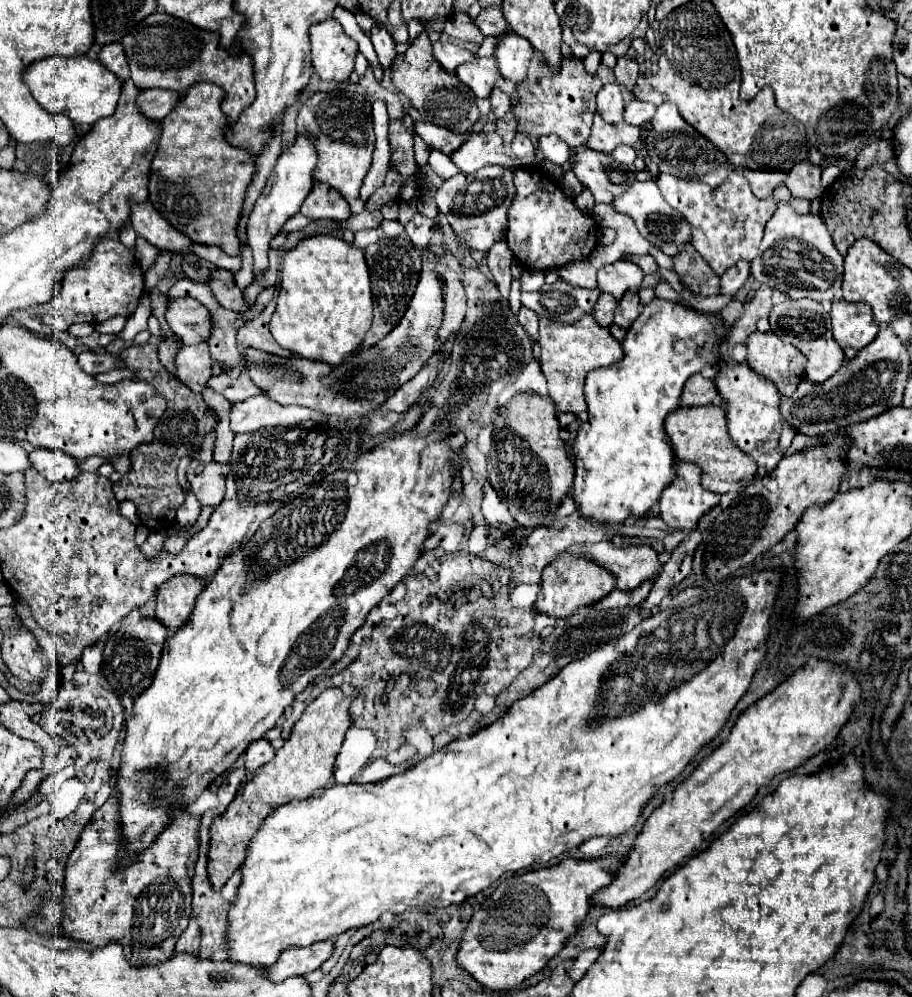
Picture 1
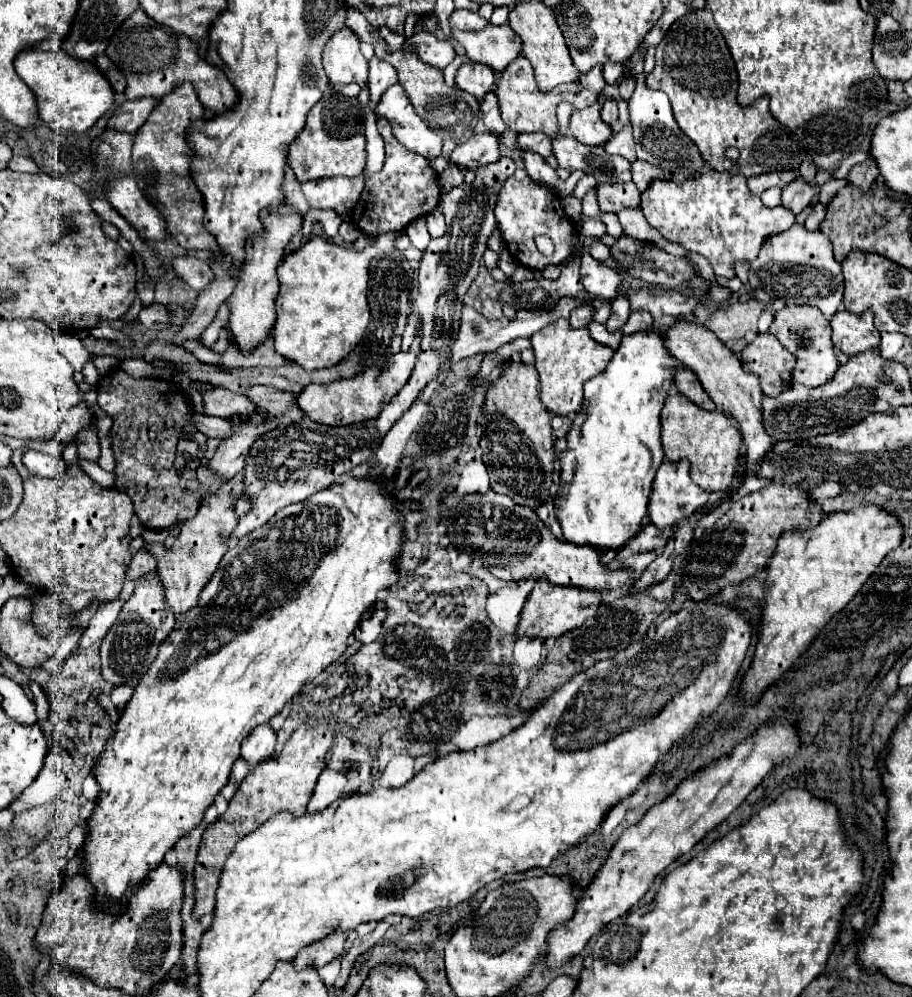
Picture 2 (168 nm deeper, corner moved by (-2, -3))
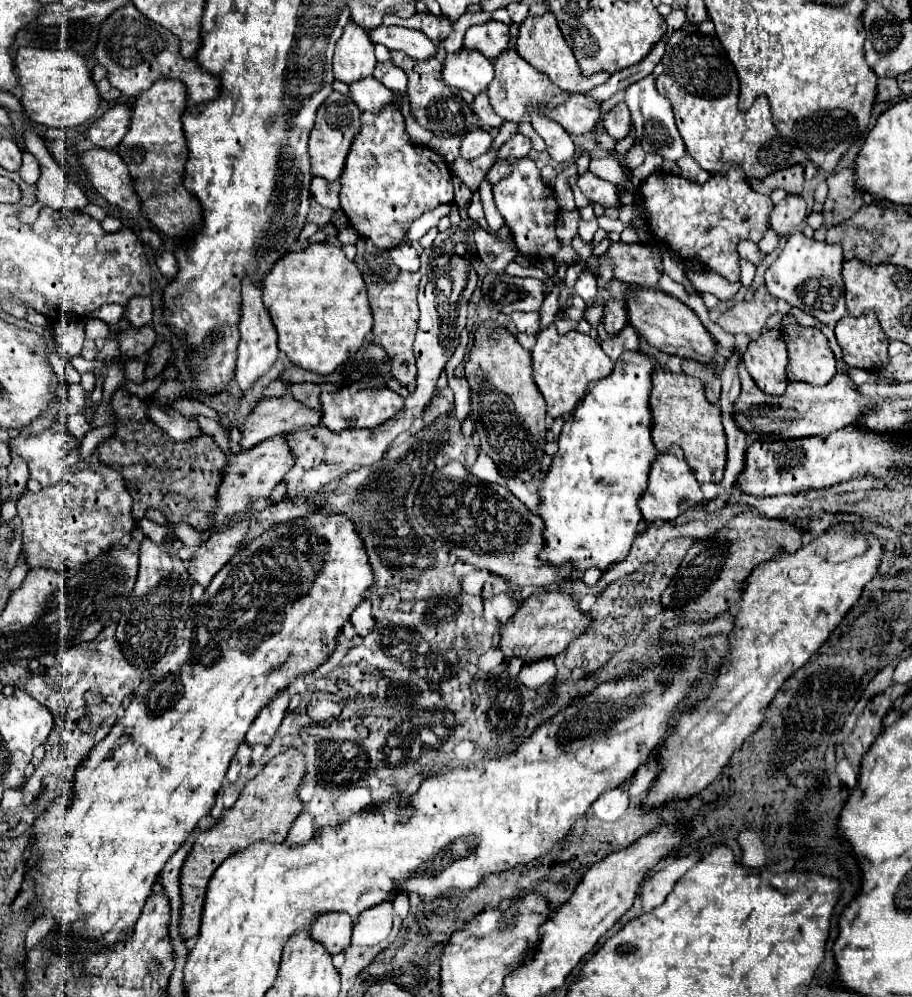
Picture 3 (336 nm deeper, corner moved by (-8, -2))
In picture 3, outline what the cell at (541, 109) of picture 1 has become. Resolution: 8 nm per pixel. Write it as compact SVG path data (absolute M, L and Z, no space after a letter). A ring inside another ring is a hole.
M514 47L506 49L504 53L500 53L494 61L494 79L490 81L490 85L486 87L488 99L490 99L490 107L496 111L496 115L500 115L504 121L514 121L520 123L522 115L526 113L526 109L530 107L530 113L540 113L540 105L556 105L556 101L562 101L568 93L556 89L552 85L552 81L548 77L544 77L542 73L536 73L532 69L532 65L528 65Z

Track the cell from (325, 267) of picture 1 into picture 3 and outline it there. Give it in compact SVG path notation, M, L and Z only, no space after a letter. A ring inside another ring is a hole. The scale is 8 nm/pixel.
M312 243L304 251L288 253L280 261L274 263L272 271L264 279L262 291L264 307L268 309L272 323L278 333L278 349L300 369L328 375L344 363L350 355L354 355L366 335L372 331L372 309L366 295L366 285L358 267L348 261L340 247L330 243Z

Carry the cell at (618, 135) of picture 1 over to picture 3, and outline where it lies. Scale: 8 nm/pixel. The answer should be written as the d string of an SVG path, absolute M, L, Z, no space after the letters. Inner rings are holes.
M570 93L562 105L542 107L542 113L548 119L560 123L566 129L566 133L576 137L594 131L600 115L598 109L600 105L596 105L596 101L592 101L588 93Z

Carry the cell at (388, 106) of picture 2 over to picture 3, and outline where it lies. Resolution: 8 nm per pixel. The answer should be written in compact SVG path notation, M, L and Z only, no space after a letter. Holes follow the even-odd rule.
M374 77L354 81L354 83L350 83L348 87L350 87L350 97L352 97L352 101L354 101L362 111L376 113L376 111L380 111L380 107L384 107L386 103L398 105L398 97L396 97L390 89L386 89L380 81L376 81Z

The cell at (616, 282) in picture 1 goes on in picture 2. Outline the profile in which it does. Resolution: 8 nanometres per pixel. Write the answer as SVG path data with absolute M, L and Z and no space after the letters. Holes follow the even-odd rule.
M582 254L582 284L586 292L614 300L618 296L618 290L622 288L624 276L620 270L610 268L598 260L594 260L590 254Z

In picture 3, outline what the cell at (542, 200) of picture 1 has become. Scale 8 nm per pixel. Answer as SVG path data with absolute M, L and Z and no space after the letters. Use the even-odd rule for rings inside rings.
M522 157L512 163L512 173L500 179L494 187L494 203L506 225L512 229L518 251L532 255L534 259L554 257L560 251L560 241L556 237L556 215L558 203L554 199L554 191L540 179L540 169L530 157Z

